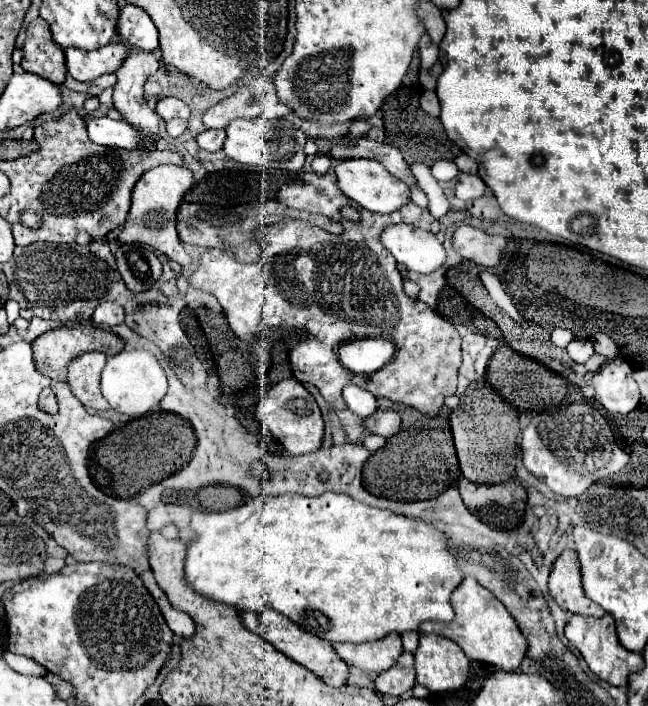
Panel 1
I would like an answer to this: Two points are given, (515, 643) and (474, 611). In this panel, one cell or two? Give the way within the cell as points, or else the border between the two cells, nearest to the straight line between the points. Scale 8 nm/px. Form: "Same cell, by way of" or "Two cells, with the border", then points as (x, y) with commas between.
Same cell, by way of (502, 628)

